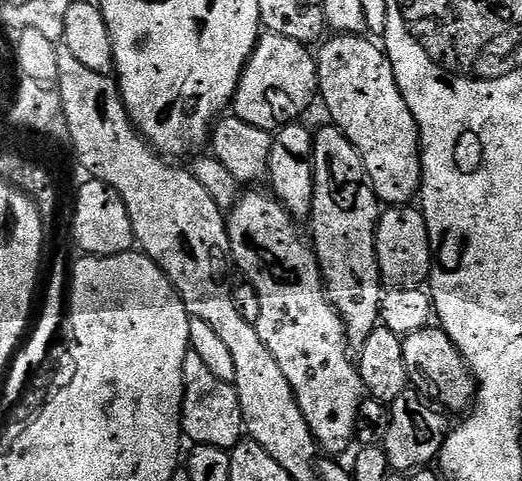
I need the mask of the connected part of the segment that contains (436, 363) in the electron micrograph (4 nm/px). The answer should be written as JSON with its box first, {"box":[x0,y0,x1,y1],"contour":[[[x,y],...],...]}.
{"box":[403,327,474,414],"contour":[[[440,327],[415,331],[404,337],[403,363],[407,367],[409,385],[430,402],[438,406],[446,405],[441,407],[448,410],[450,414],[451,412],[464,414],[474,404],[473,373],[467,367],[463,355],[459,355],[455,343],[451,343],[449,336]]]}

